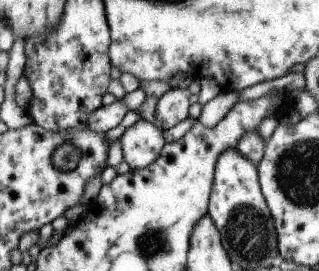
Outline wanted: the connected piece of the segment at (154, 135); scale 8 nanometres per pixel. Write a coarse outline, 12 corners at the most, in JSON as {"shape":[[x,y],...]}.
{"shape":[[139,119],[119,138],[130,170],[149,166],[166,144],[157,125]]}

